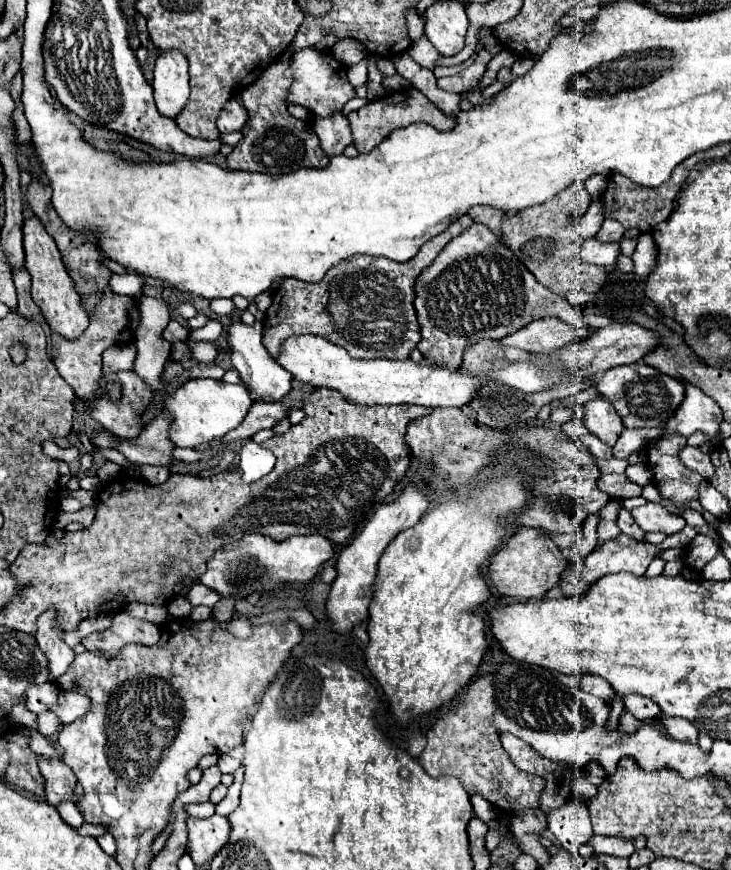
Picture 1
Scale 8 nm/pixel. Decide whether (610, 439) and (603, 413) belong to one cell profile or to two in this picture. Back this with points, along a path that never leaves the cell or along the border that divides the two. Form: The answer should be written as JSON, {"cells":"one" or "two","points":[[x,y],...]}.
{"cells":"one","points":[[606,426]]}

